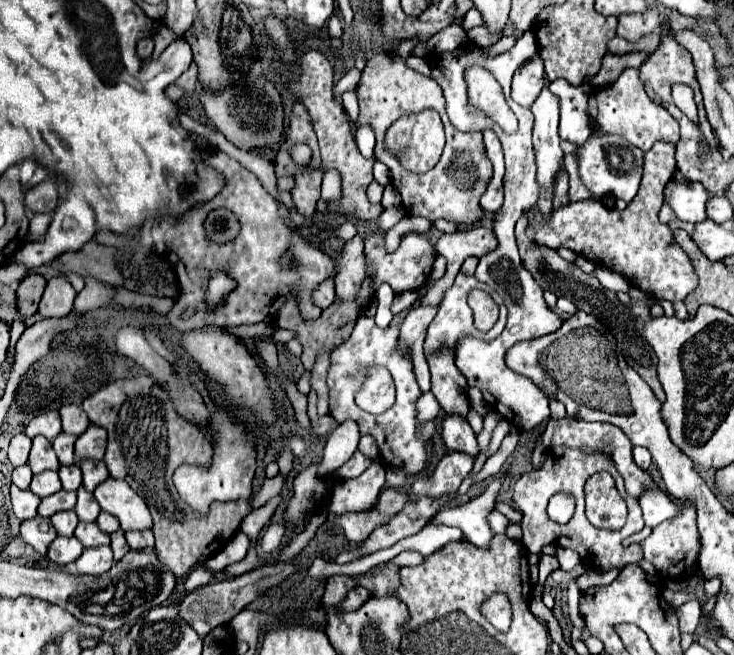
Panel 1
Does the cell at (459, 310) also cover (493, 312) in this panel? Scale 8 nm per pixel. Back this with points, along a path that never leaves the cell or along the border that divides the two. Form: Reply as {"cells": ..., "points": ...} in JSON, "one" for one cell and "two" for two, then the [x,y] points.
{"cells":"two","points":[[468,294],[468,304],[469,307],[472,309],[472,312],[474,313],[475,327],[477,327],[479,331],[484,331]]}

